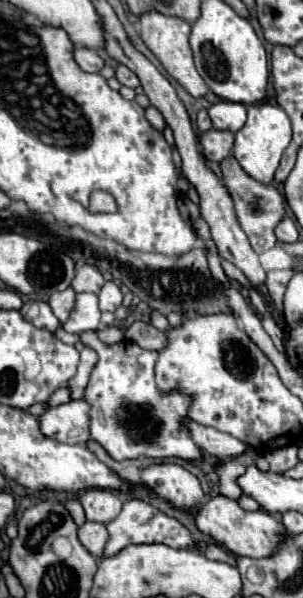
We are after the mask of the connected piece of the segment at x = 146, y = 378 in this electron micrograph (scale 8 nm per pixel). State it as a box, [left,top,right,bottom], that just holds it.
[81,331,201,459]

